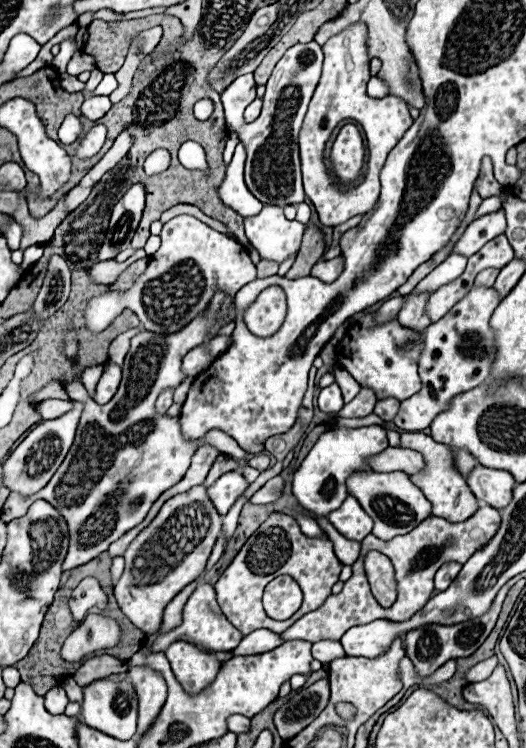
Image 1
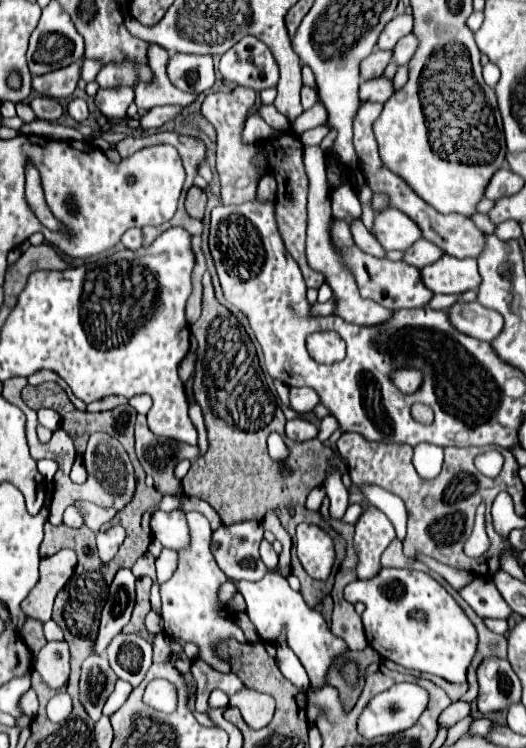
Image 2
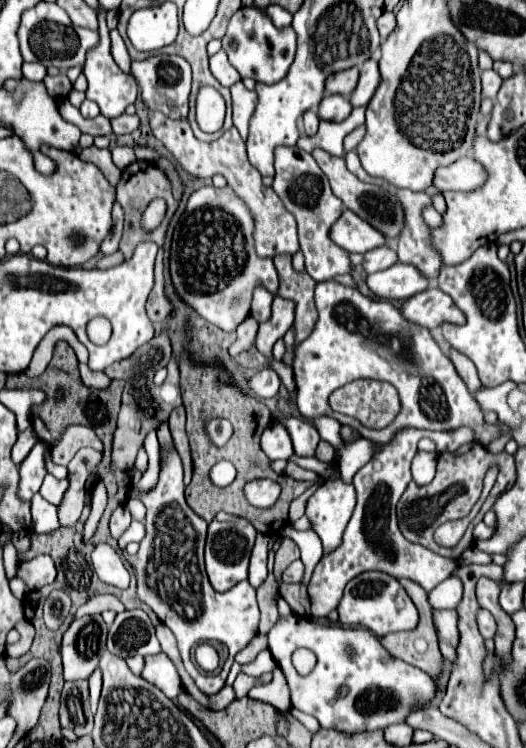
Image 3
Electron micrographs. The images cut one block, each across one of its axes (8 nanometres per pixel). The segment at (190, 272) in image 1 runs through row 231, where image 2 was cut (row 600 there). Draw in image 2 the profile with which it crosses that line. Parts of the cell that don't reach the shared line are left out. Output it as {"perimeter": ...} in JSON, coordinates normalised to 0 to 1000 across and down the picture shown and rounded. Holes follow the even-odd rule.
{"perimeter":[[[357,684],[354,687],[357,703],[361,703],[361,717],[365,727],[357,735],[338,738],[338,762],[331,770],[304,783],[304,797],[308,797],[308,832],[312,832],[312,845],[327,853],[357,856],[376,861],[380,866],[380,880],[403,890],[414,898],[437,898],[433,885],[426,885],[414,874],[411,866],[418,858],[430,858],[437,853],[452,856],[456,861],[468,861],[464,848],[456,840],[449,840],[437,818],[418,813],[411,807],[411,791],[422,778],[433,773],[426,765],[414,759],[403,738],[399,738],[399,725],[403,725],[403,709],[399,698],[380,687],[380,684]]]}

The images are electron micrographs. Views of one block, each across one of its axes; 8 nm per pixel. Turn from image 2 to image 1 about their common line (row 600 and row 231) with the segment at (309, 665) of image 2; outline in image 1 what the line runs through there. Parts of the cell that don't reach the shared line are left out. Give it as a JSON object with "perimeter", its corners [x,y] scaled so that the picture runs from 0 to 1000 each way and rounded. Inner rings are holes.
{"perimeter":[[[502,275],[490,289],[464,294],[464,305],[475,326],[494,337],[494,342],[529,353],[567,340],[582,307],[578,299],[544,294],[532,275]]]}

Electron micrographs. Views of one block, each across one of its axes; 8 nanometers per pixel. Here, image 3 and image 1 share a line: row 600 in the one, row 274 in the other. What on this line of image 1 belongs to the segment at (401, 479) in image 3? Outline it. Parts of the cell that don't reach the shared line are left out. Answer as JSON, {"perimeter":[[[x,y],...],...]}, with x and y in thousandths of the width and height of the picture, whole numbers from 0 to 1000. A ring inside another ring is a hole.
{"perimeter":[[[635,345],[635,348],[620,348],[620,350],[605,350],[597,358],[593,358],[593,369],[612,374],[612,377],[631,377],[639,374],[639,369],[646,369],[654,358],[654,350],[650,345]]]}

